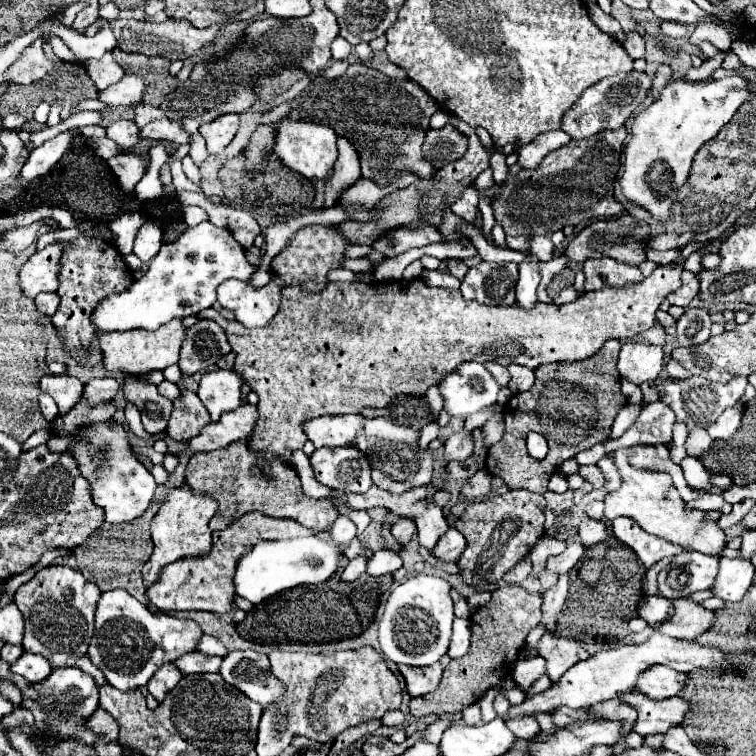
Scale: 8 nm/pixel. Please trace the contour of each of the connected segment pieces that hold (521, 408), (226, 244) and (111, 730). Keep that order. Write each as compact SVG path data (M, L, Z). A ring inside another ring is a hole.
M606 341L604 347L596 355L592 355L588 359L582 359L582 361L576 361L576 363L540 365L534 371L536 373L534 385L526 393L512 395L512 399L508 401L508 405L504 409L504 423L506 423L504 437L488 449L486 469L492 475L502 477L510 489L530 489L534 493L544 493L546 487L548 487L548 477L544 473L556 471L564 459L570 459L576 453L580 453L584 449L590 449L596 443L606 441L610 437L610 427L612 427L618 411L628 401L620 391L620 373L616 369L618 353L620 353L620 341ZM530 431L536 431L536 433L540 433L540 435L544 435L548 439L550 451L542 461L536 461L526 451L526 435Z
M204 221L204 223L200 223L200 225L196 225L196 227L188 227L176 241L172 241L172 243L164 243L162 245L162 249L160 249L160 253L152 259L152 263L150 263L150 267L148 267L148 273L140 279L140 281L134 281L126 291L122 291L122 293L114 293L114 295L110 295L108 299L102 299L96 307L94 307L94 311L92 311L92 323L96 325L96 329L98 331L126 331L126 329L150 329L150 331L154 331L154 329L158 329L160 325L164 325L164 323L168 323L168 321L172 321L172 319L184 319L184 317L190 317L190 315L196 315L198 311L202 311L202 309L206 309L206 307L212 307L214 305L214 301L216 301L216 287L220 285L220 283L224 283L226 279L240 279L240 281L250 281L252 279L252 275L256 273L256 267L254 265L250 265L248 261L246 261L246 257L244 257L244 249L238 245L238 241L232 237L232 233L228 231L228 229L220 229L220 227L216 227L216 225L212 225L210 221Z
M102 709L96 711L96 715L92 715L92 719L88 721L92 731L98 735L106 735L106 741L116 741L118 739L118 723L114 721L114 717L110 713L104 713Z

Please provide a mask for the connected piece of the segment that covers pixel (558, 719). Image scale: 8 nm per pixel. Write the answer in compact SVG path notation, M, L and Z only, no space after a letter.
M558 707L558 709L550 711L550 715L552 715L552 721L556 727L566 727L566 725L574 723L576 719L588 719L588 711L584 711L584 709L572 711L568 707Z

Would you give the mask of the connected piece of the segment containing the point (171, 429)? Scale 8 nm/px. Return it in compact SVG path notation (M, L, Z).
M182 389L180 397L174 399L172 417L168 423L168 435L176 441L190 441L192 437L200 435L204 425L208 425L208 413L204 405L198 401L198 395L190 389Z

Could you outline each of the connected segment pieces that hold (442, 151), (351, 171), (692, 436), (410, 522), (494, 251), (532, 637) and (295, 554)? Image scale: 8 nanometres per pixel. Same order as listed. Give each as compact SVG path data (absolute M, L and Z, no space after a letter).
M446 125L442 129L430 129L426 133L422 151L426 159L440 169L446 163L460 159L466 153L466 145L468 145L468 137L458 129L454 129L452 125Z
M344 137L338 139L338 161L334 165L332 175L328 177L325 189L324 208L330 208L338 203L342 191L352 187L360 177L360 163L358 153L352 147L352 143Z
M700 427L700 429L690 431L690 434L686 437L685 448L687 454L698 459L702 453L706 453L712 447L712 443L714 443L712 437L706 433L706 429Z
M400 517L394 527L392 527L392 535L402 543L408 545L408 541L412 539L412 535L416 533L416 521L412 517Z
M468 227L468 233L466 235L474 235L474 247L478 249L478 255L482 257L482 259L486 259L486 261L514 261L514 263L520 263L520 261L524 261L526 259L526 255L522 255L522 253L518 253L518 251L512 251L512 249L500 249L500 247L494 247L494 245L490 245L486 239L484 239L484 235L480 233L480 231L476 231L476 229L470 229Z
M541 624L529 632L526 638L526 643L532 647L532 651L530 651L528 658L533 658L536 656L536 645L544 633L545 628Z
M340 515L330 531L332 541L320 541L318 537L298 537L288 541L258 541L254 543L246 555L240 557L234 575L236 593L250 603L258 605L260 601L298 585L316 585L326 581L338 569L338 555L342 553L340 543L344 543L344 535L354 535L356 525L350 517Z

